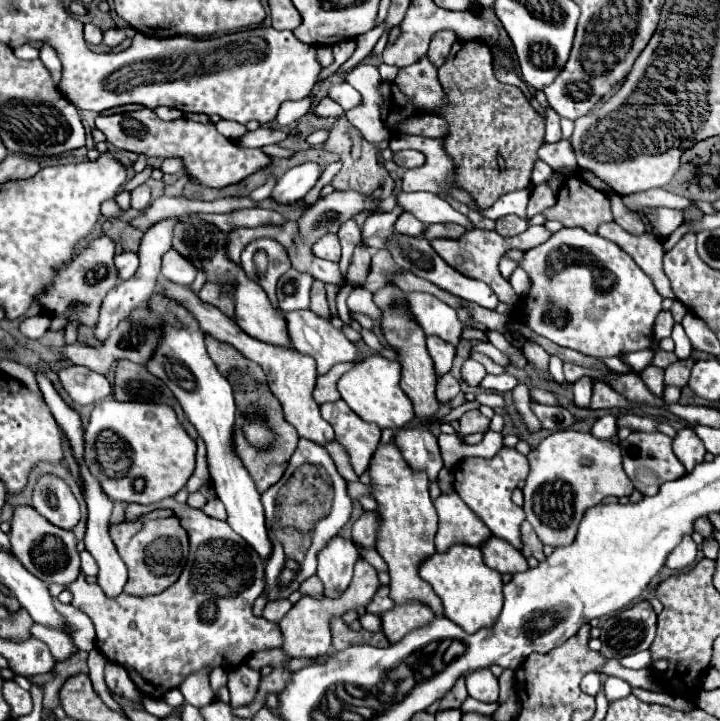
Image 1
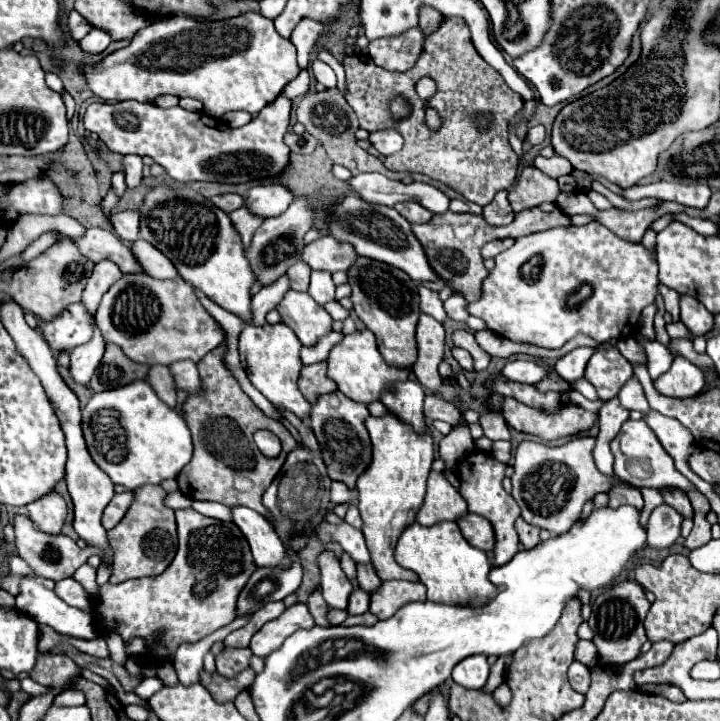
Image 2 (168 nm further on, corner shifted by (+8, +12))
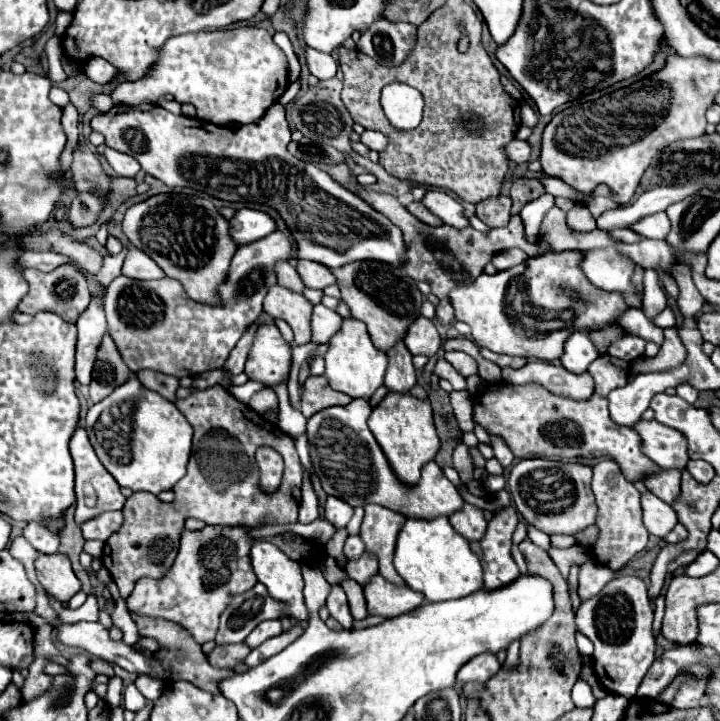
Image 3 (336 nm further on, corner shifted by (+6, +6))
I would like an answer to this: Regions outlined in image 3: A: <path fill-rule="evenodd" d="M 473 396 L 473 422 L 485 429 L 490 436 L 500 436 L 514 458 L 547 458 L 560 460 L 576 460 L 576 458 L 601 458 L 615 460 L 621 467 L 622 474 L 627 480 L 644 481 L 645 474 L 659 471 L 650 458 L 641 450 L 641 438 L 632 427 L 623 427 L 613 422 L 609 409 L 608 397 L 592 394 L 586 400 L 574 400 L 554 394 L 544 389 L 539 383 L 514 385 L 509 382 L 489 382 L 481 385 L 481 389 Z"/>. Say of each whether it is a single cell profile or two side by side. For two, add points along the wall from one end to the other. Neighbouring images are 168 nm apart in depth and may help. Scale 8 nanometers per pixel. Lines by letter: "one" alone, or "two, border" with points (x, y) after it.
A: one

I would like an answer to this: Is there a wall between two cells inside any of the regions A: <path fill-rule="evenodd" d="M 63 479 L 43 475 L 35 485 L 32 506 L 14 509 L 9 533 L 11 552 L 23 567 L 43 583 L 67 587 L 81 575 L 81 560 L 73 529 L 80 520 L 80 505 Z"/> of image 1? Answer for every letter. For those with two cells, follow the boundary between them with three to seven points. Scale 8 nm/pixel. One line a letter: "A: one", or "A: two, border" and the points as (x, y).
A: two, border (31, 507), (50, 523), (71, 531)

